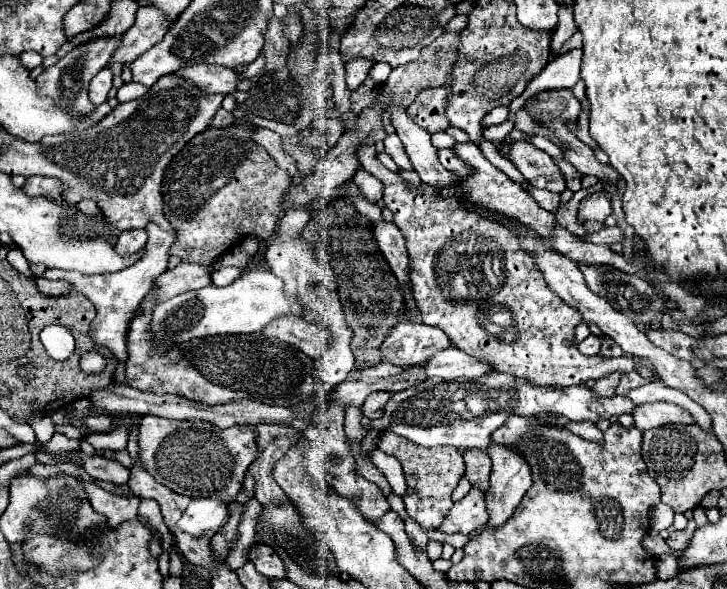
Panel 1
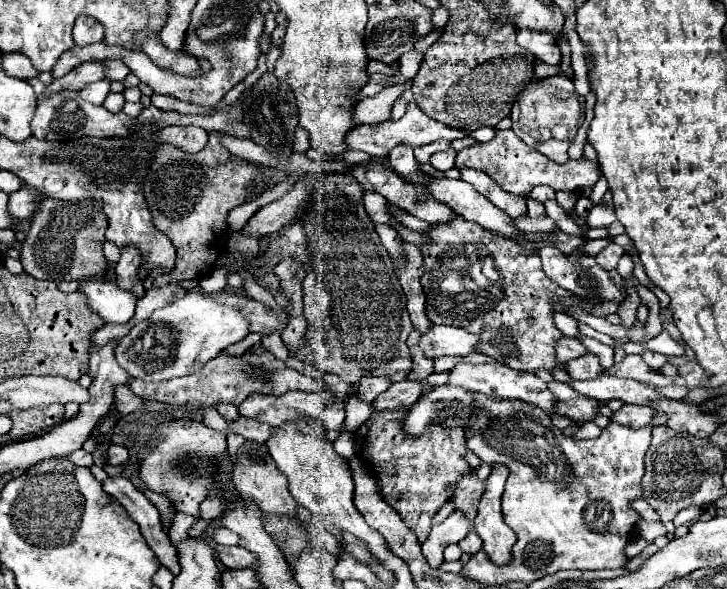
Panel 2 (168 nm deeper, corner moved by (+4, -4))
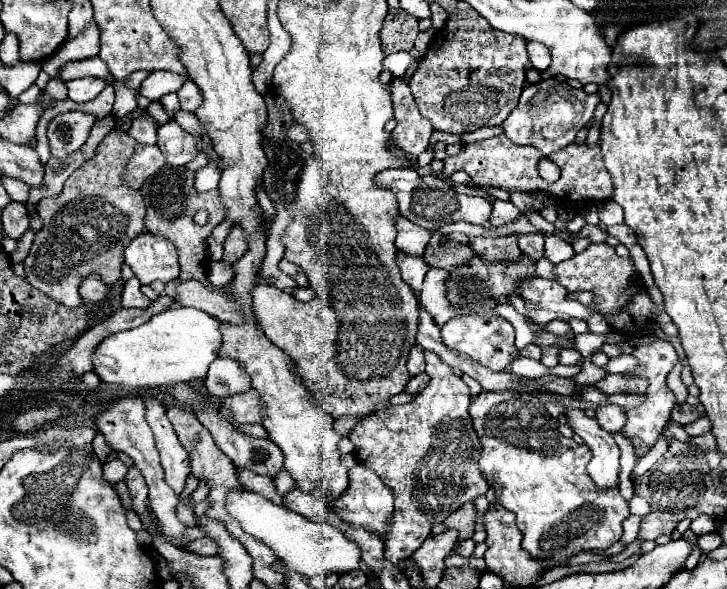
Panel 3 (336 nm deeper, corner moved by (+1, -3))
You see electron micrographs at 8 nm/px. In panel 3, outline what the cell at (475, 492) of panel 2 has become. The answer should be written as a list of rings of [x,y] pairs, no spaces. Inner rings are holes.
[[[464,504],[454,514],[450,514],[450,518],[446,518],[444,524],[446,524],[446,528],[452,528],[452,530],[458,532],[458,542],[472,538],[474,524],[476,524],[476,508],[474,508],[474,504]]]

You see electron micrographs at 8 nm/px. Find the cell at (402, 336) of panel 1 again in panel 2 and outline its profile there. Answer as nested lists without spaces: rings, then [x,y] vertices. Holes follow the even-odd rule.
[[[431,325],[419,339],[423,343],[423,353],[427,359],[443,355],[469,355],[473,353],[479,339],[463,329],[449,325]]]

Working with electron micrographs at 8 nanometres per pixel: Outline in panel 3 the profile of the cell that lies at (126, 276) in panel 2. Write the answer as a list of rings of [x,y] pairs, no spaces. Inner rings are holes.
[[[130,278],[124,284],[122,308],[148,308],[148,304],[152,304],[152,302],[140,292],[140,282],[136,278]]]

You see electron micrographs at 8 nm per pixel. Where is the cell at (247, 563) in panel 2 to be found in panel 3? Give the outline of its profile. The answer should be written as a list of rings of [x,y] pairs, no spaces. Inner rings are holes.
[[[200,538],[200,540],[194,540],[194,542],[188,542],[186,548],[194,554],[202,554],[202,556],[212,556],[216,554],[216,544],[214,540],[210,538]]]

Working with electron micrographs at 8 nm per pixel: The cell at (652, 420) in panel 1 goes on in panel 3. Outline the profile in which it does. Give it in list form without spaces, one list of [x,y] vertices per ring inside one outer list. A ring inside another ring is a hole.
[[[598,406],[594,418],[606,432],[620,432],[624,426],[624,412],[618,406]]]

